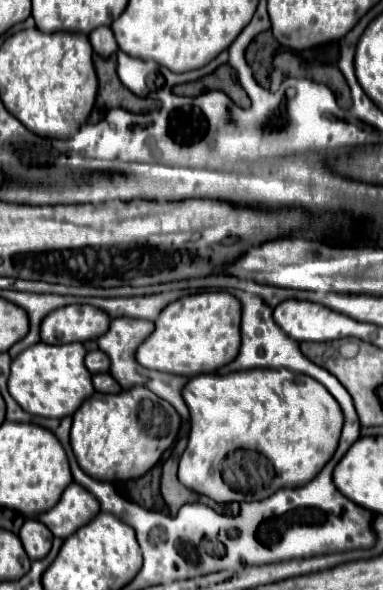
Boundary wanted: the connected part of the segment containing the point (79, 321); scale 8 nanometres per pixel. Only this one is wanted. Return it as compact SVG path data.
M68 305L48 313L40 325L40 339L44 343L60 345L74 341L96 339L108 329L110 317L92 305Z

